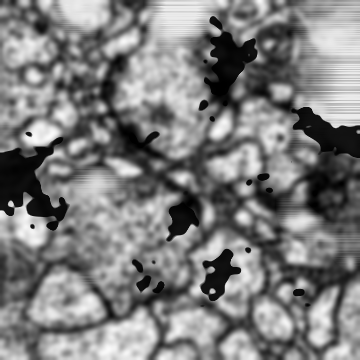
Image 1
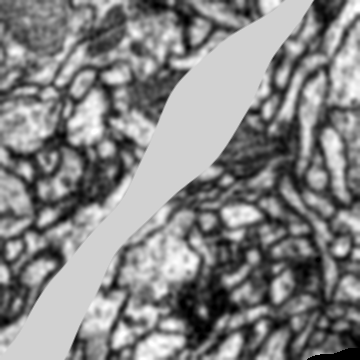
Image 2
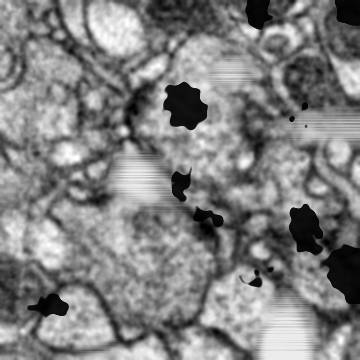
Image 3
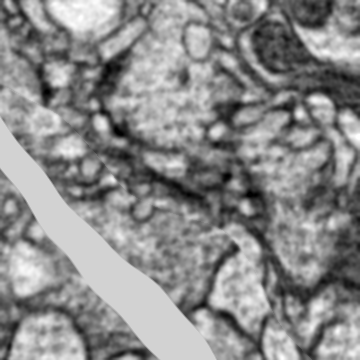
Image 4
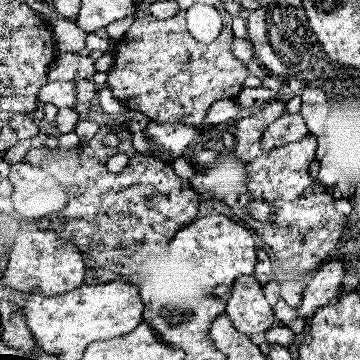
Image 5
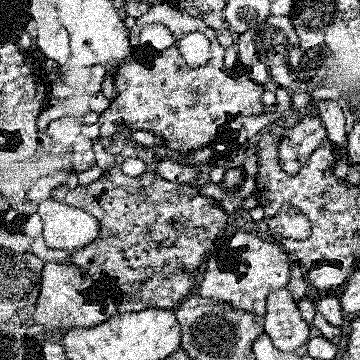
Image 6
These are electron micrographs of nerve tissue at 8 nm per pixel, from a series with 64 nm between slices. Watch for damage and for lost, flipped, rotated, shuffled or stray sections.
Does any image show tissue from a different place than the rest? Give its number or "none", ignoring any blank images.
2

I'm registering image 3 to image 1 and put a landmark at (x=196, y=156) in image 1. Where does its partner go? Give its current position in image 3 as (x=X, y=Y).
(x=215, y=186)

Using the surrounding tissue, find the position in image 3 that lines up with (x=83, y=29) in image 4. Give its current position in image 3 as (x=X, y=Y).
(x=117, y=55)

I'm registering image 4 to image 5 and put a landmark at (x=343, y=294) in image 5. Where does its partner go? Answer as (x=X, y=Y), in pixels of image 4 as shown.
(x=347, y=311)

